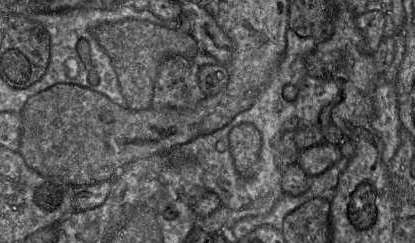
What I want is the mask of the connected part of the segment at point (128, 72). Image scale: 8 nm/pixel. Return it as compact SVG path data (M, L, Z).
M128 19L118 23L104 23L93 30L93 35L110 57L121 93L127 107L132 110L151 107L155 81L164 60L175 55L193 59L199 51L199 44L192 34L146 20Z

